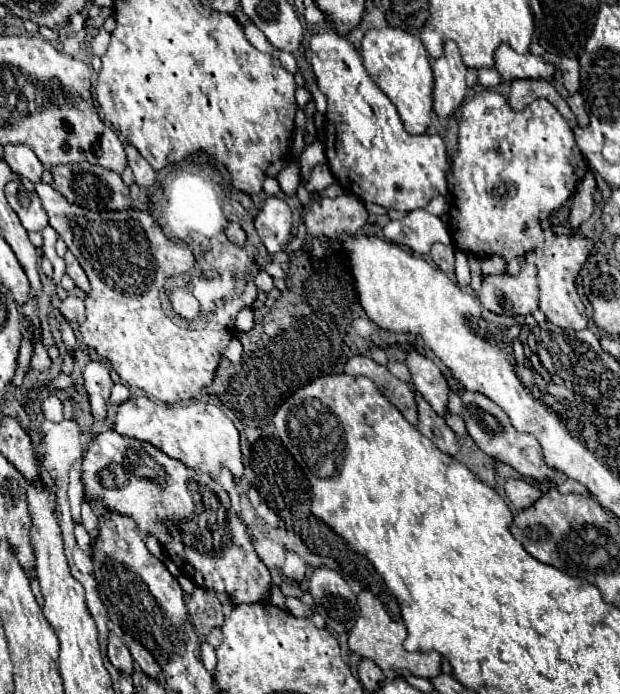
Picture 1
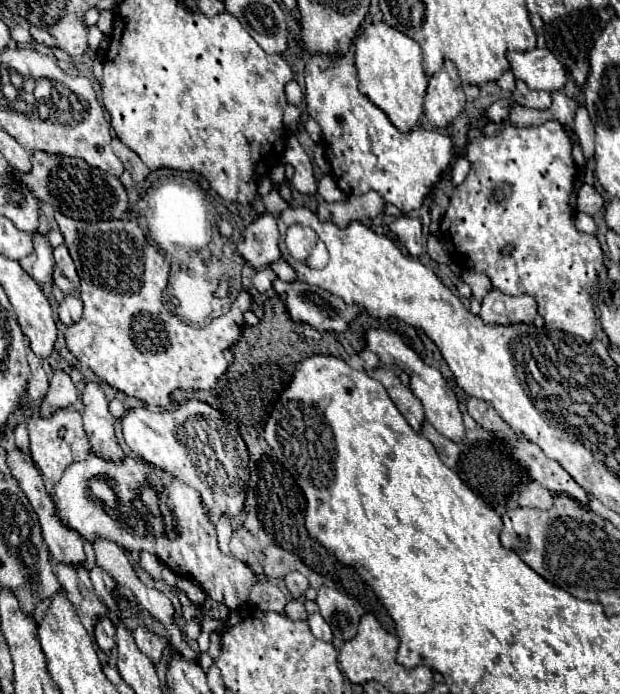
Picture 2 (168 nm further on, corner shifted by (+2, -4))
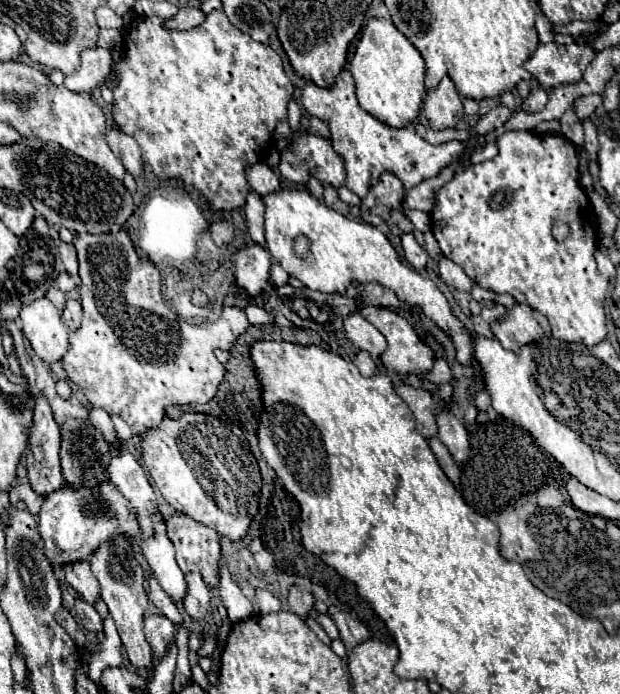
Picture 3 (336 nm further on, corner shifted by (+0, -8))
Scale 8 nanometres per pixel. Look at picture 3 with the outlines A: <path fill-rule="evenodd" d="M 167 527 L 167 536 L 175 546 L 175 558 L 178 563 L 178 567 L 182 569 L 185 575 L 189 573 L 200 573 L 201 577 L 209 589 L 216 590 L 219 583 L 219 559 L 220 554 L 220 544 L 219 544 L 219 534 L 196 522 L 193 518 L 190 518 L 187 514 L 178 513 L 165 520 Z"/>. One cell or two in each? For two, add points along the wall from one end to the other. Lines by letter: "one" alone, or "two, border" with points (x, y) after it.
A: one

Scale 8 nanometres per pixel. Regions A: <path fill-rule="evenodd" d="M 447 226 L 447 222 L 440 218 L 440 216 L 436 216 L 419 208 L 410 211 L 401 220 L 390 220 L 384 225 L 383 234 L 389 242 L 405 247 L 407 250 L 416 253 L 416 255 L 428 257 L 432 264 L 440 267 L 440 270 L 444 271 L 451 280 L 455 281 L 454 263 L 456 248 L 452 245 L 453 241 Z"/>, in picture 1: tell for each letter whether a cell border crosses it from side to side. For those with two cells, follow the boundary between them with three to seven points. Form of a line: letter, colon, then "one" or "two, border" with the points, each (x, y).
A: two, border (451, 244), (445, 244), (440, 241), (435, 242), (429, 249), (428, 256)

